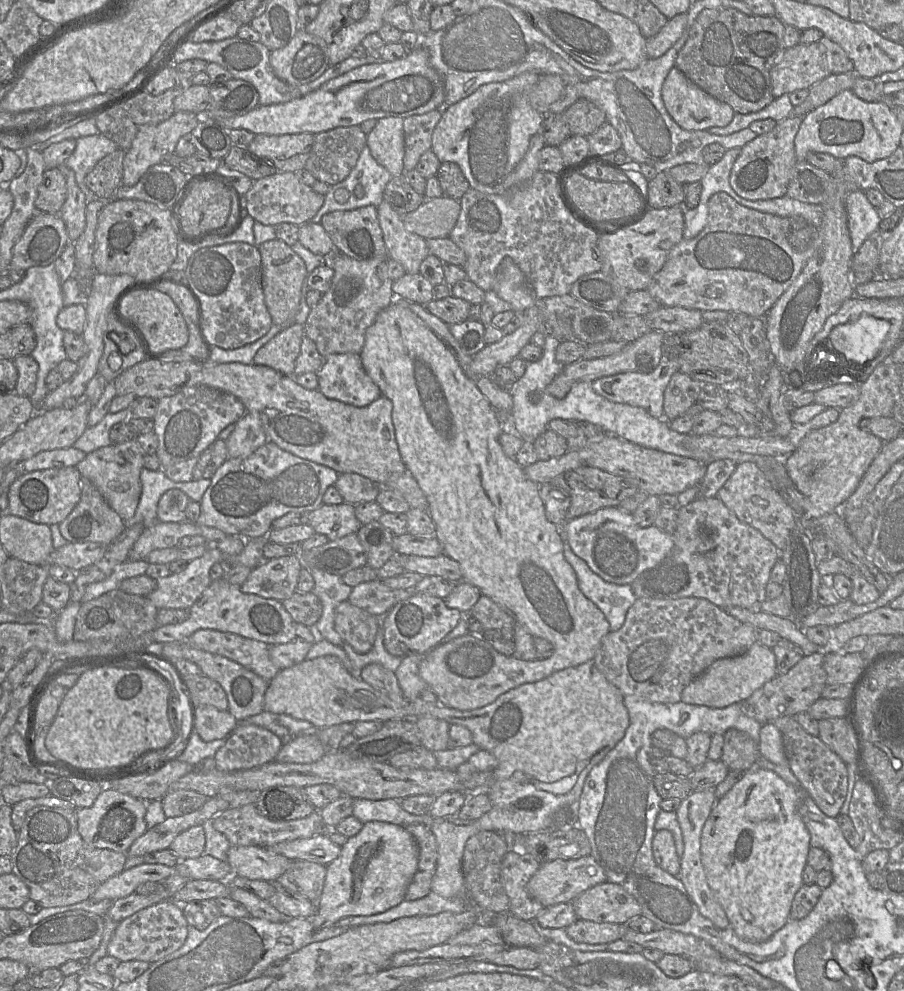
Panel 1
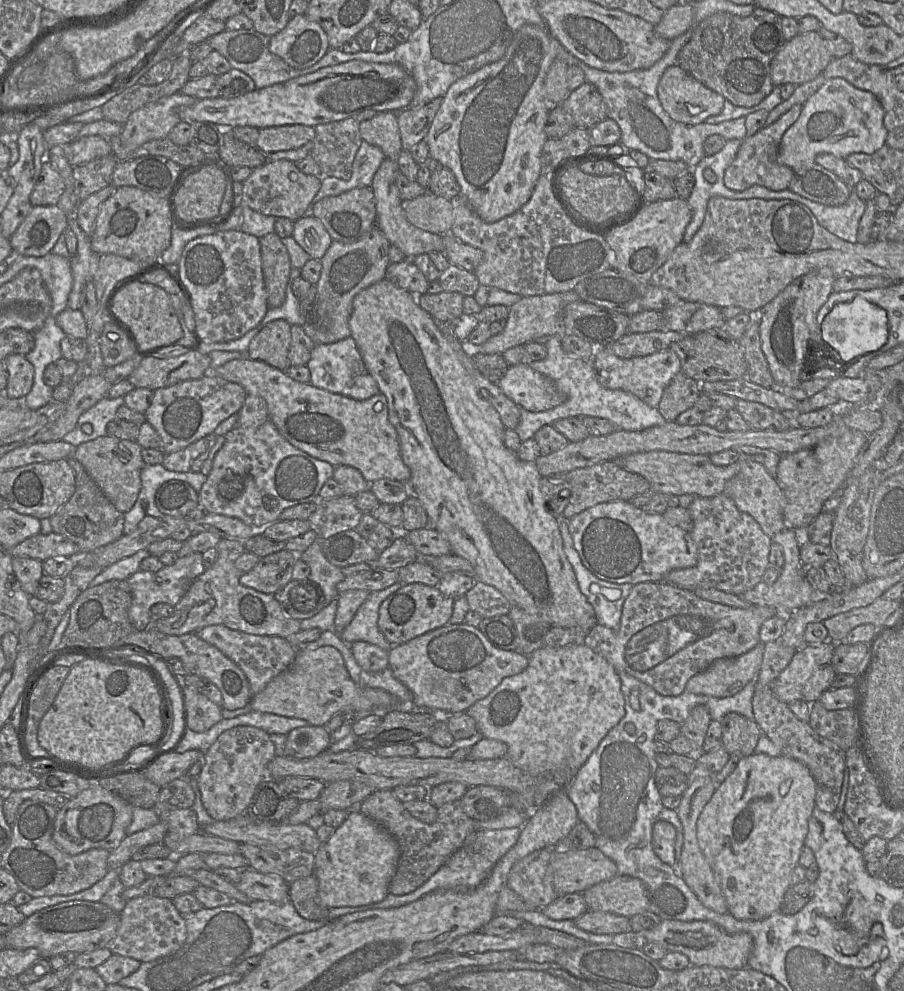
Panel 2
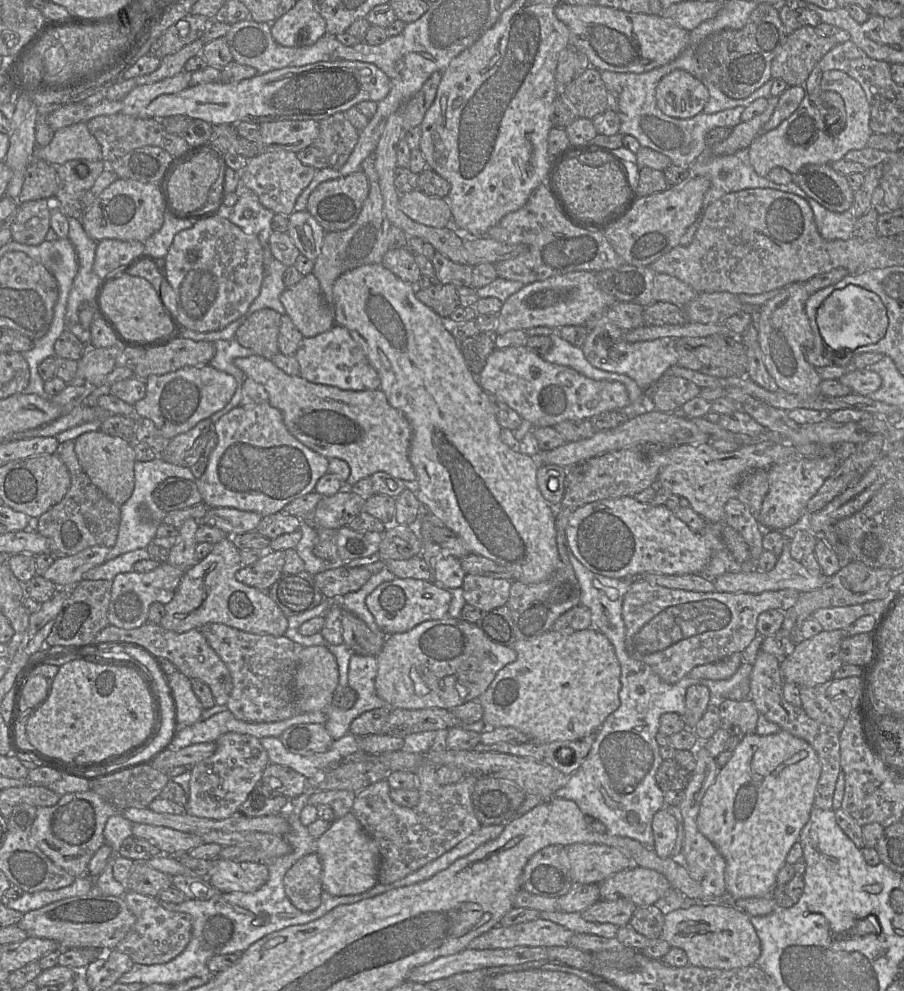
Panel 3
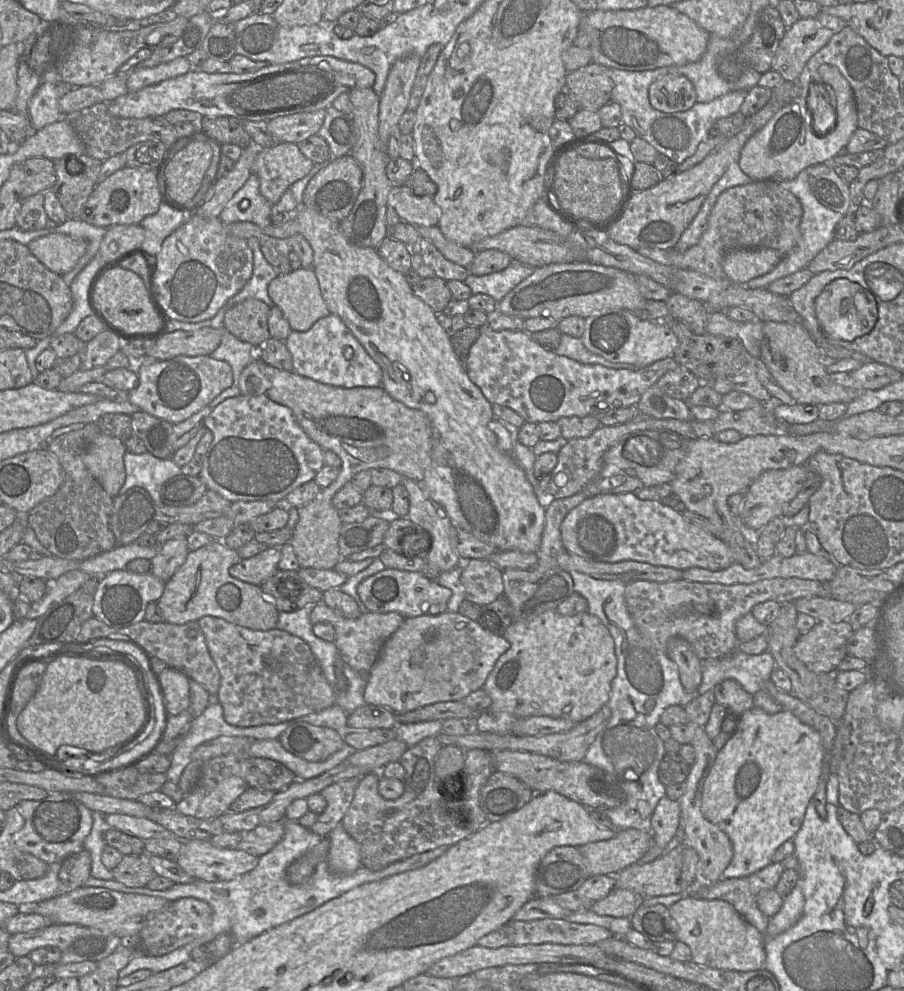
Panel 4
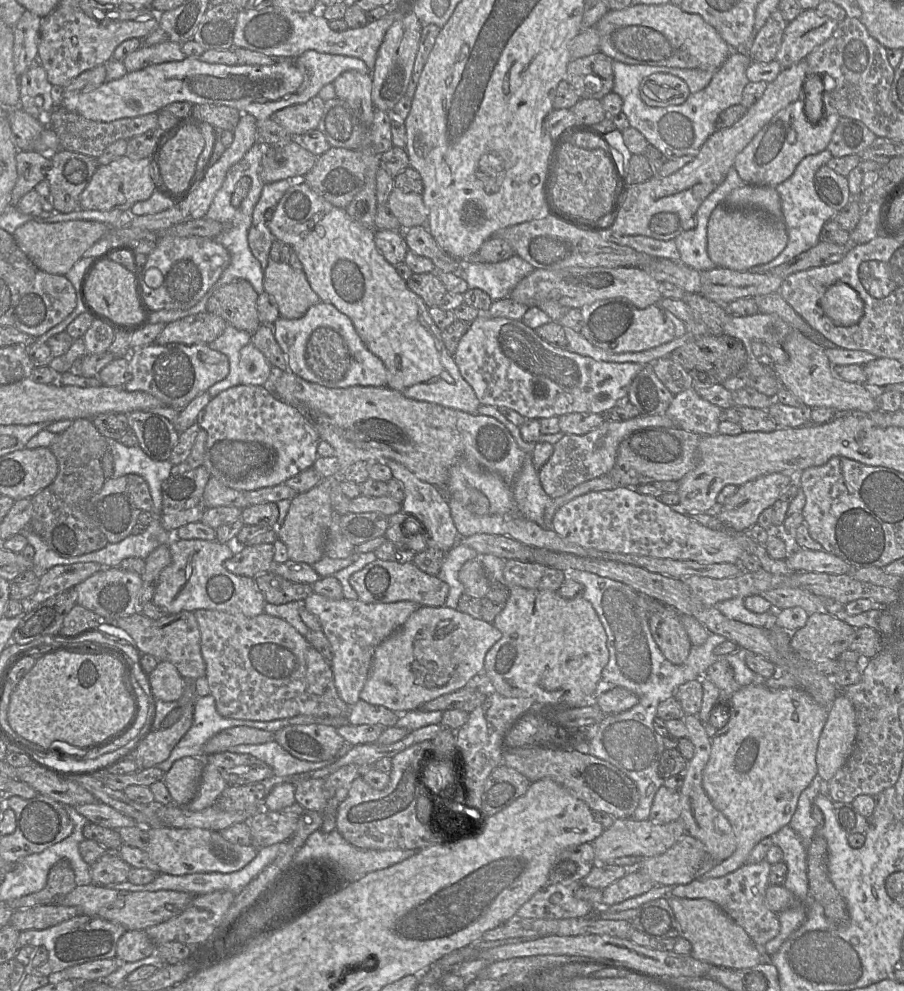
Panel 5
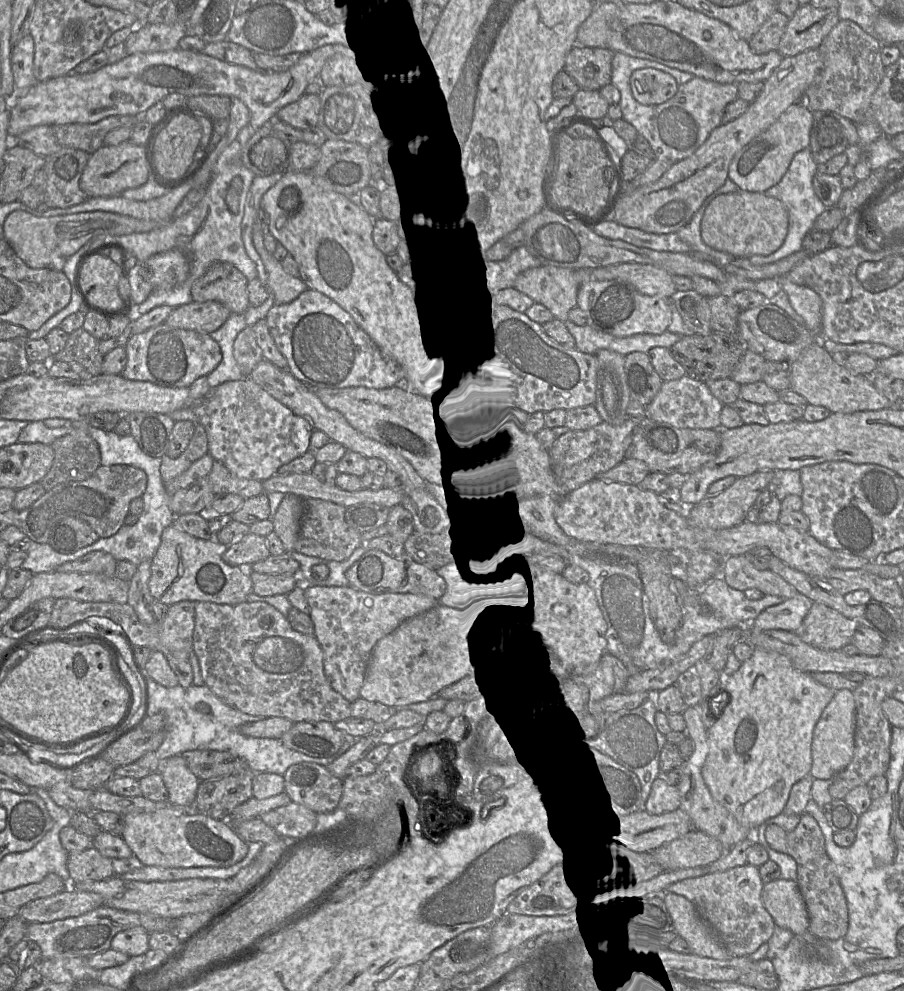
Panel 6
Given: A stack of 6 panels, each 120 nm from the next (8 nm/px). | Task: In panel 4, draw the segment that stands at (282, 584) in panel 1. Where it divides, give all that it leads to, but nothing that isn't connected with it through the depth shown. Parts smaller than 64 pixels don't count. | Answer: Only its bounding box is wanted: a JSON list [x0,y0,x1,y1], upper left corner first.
[229,547,280,586]

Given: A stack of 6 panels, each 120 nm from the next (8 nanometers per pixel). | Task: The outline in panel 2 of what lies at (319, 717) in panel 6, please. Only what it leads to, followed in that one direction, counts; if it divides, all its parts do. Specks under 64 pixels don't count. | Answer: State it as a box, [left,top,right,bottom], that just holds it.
[196,625,298,697]

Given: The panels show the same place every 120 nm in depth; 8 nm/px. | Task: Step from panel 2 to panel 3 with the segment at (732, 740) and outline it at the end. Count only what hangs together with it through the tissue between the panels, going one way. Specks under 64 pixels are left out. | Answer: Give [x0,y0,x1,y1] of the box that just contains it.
[719,698,759,736]

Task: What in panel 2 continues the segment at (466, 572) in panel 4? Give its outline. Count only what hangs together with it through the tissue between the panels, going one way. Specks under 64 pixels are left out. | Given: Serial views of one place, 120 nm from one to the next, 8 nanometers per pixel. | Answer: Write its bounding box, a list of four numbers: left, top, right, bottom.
[465,581,511,618]

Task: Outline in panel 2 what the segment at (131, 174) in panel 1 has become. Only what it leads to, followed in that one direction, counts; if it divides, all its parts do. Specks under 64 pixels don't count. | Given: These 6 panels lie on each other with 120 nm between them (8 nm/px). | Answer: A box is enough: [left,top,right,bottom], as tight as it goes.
[120,93,195,149]

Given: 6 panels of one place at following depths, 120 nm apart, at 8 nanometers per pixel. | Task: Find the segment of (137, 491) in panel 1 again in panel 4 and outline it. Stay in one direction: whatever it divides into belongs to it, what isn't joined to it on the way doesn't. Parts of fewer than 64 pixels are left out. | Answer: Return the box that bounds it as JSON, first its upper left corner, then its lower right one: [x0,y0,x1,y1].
[84,433,126,497]

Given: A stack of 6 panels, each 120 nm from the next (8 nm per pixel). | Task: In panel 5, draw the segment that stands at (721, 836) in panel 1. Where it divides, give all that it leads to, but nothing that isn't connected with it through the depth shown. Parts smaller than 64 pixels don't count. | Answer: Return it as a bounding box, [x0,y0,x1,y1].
[697,682,828,880]

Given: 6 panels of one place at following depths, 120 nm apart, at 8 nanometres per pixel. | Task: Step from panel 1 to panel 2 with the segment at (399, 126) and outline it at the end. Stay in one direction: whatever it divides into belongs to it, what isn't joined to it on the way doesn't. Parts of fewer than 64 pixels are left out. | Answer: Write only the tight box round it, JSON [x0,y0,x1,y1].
[359,111,403,161]

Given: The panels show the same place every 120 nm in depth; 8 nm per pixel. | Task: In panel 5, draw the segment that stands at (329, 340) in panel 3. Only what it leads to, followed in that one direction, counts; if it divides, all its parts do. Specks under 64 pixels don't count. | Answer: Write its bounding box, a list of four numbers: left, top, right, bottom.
[271,301,387,388]

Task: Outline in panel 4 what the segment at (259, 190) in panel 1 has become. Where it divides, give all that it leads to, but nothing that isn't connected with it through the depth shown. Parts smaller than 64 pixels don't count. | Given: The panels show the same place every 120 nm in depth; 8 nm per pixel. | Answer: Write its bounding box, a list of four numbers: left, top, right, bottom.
[252,142,314,205]

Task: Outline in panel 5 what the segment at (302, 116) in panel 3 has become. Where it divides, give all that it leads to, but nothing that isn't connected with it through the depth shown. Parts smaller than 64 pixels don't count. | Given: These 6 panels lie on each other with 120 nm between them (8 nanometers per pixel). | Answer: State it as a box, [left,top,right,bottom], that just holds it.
[60,50,369,122]

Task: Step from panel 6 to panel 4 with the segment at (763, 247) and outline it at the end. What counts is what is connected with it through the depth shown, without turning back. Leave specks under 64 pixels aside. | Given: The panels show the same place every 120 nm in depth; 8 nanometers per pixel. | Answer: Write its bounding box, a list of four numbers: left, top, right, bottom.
[722,248,782,285]

